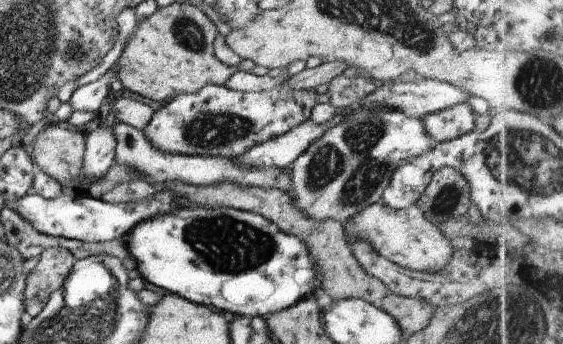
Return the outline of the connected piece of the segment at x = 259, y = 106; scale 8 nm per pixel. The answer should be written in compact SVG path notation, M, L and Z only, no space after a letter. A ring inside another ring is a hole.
M206 84L196 93L185 93L174 96L162 104L158 111L153 113L152 119L143 129L149 143L164 153L180 154L181 156L204 156L234 158L248 151L253 145L265 142L270 138L285 134L311 117L316 103L315 90L284 91L276 86L263 92L237 92L226 86Z

